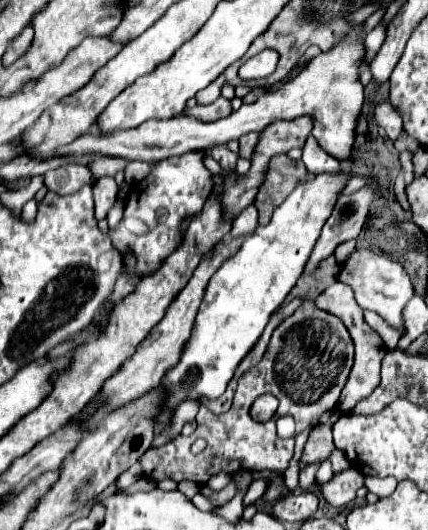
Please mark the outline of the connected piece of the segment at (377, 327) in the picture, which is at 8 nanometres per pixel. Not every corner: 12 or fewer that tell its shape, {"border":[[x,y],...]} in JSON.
{"border":[[372,311],[366,323],[382,337],[388,349],[398,345],[400,331],[394,331]]}

